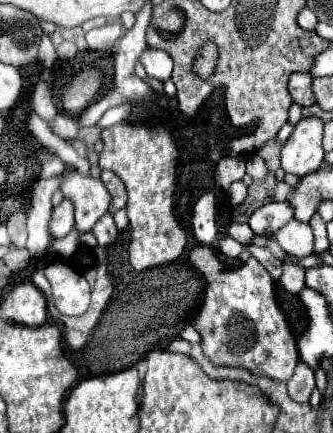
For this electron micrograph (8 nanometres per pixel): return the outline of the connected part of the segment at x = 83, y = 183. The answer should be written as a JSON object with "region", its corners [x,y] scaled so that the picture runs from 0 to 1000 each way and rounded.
{"region":[[[192,383],[192,416],[180,425],[180,439],[204,462],[222,467],[228,485],[228,531],[240,540],[270,536],[288,508],[300,508],[312,494],[324,494],[330,480],[330,448],[312,434],[306,416],[246,406],[222,383]]]}

